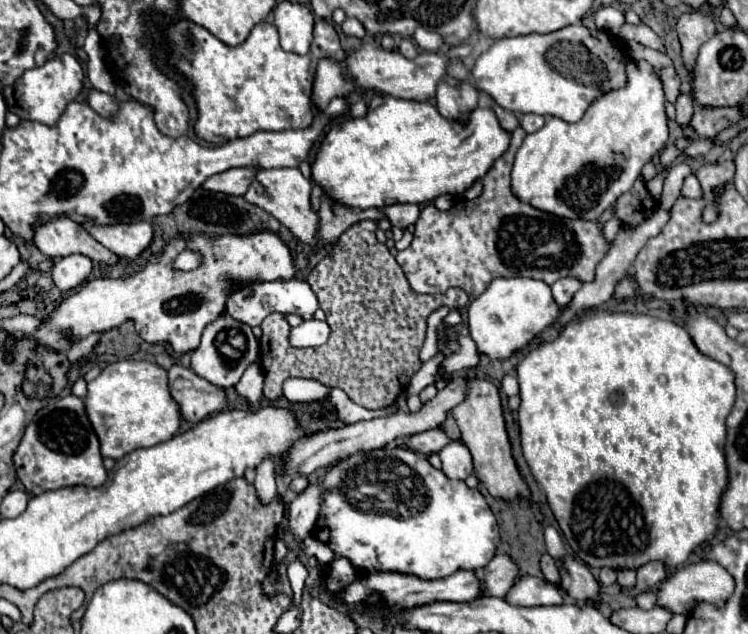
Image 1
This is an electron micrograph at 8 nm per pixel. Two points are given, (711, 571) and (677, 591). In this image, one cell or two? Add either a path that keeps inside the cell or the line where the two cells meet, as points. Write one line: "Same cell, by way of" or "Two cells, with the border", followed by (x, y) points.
Same cell, by way of (691, 577)

